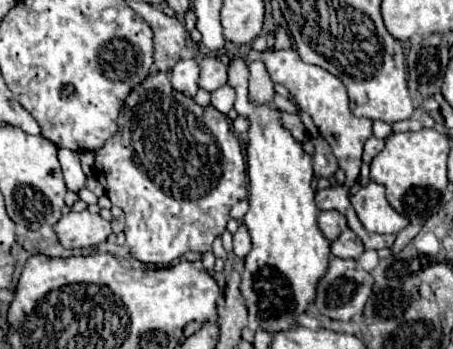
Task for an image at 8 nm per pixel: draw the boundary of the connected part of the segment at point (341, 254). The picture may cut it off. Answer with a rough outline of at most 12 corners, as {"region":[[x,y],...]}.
{"region":[[343,232],[331,242],[337,258],[359,258],[363,242],[355,232]]}

